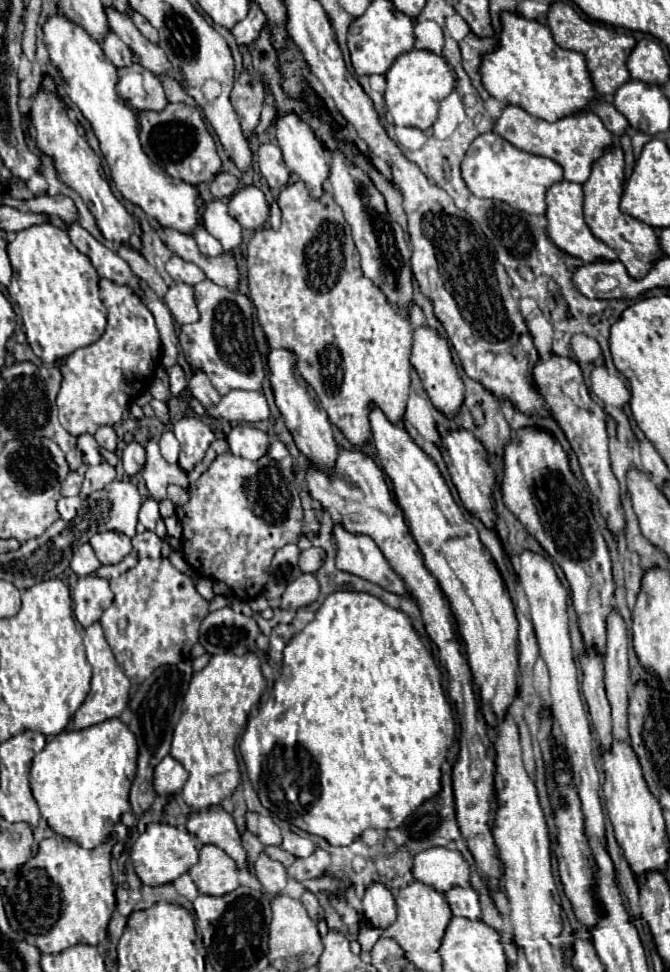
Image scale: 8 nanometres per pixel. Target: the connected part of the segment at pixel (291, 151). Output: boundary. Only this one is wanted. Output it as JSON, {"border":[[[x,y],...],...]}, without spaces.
{"border":[[[295,112],[277,114],[277,118],[275,118],[275,138],[277,138],[277,144],[283,152],[287,168],[291,172],[295,172],[305,182],[305,186],[307,186],[307,190],[311,192],[313,198],[319,198],[323,194],[323,182],[327,180],[327,174],[329,174],[329,158],[327,158],[323,144],[317,140],[313,130],[309,128],[309,124],[303,122]]]}

